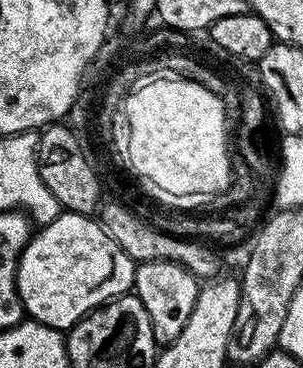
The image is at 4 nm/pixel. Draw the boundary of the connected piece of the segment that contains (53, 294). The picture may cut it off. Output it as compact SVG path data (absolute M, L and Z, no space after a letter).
M62 212L54 221L43 223L25 244L16 269L16 287L24 313L31 321L67 332L97 306L103 306L105 302L129 293L136 284L136 267L137 263L126 256L126 252L122 252L122 248L118 248L110 236L106 236L95 217Z

